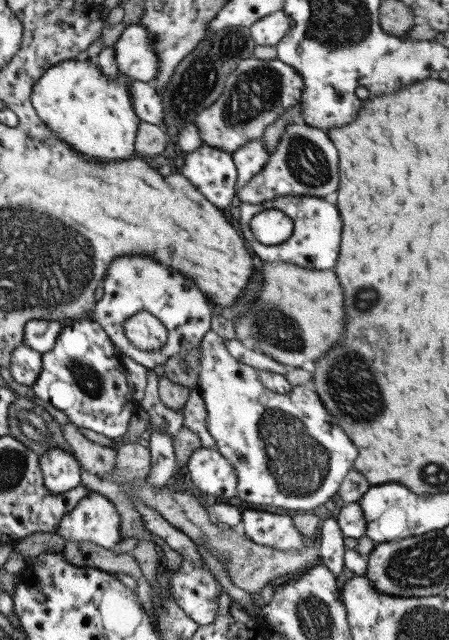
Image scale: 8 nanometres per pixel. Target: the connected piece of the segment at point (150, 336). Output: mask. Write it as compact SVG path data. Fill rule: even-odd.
M138 311L122 325L124 336L142 351L160 349L167 341L166 329L162 323L147 311Z

